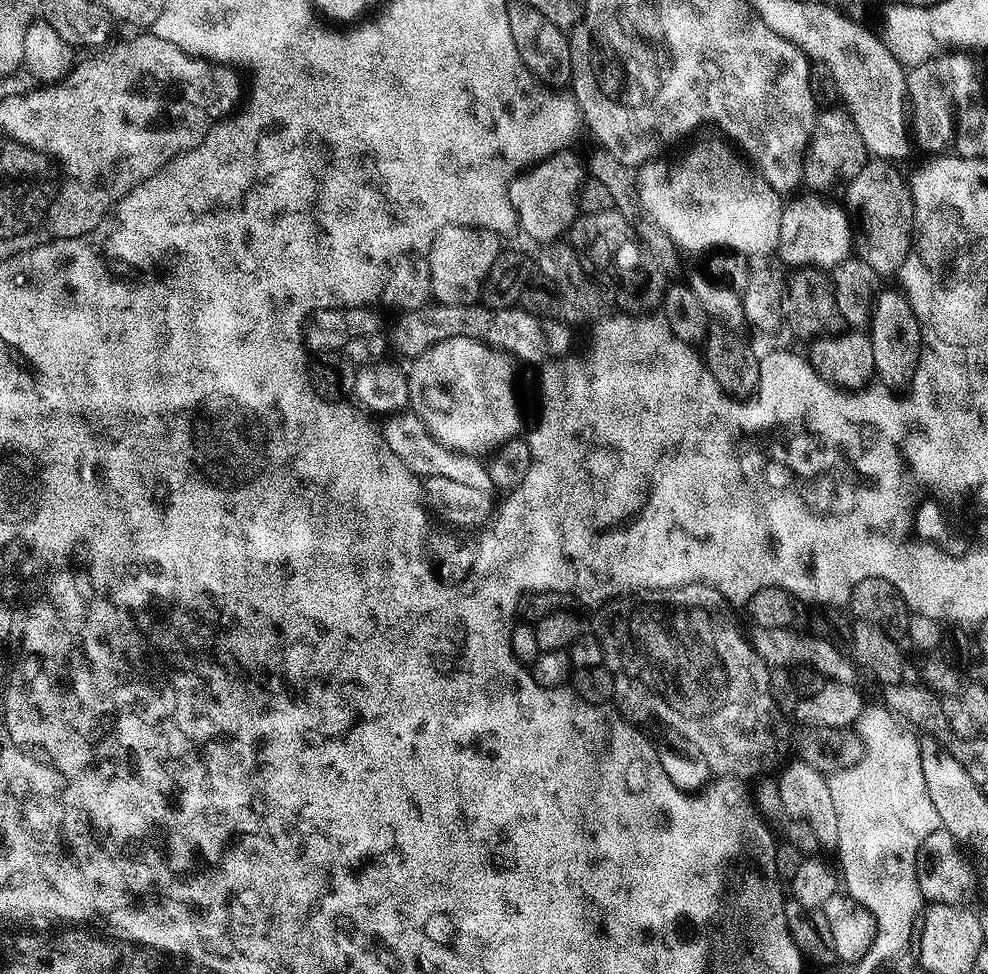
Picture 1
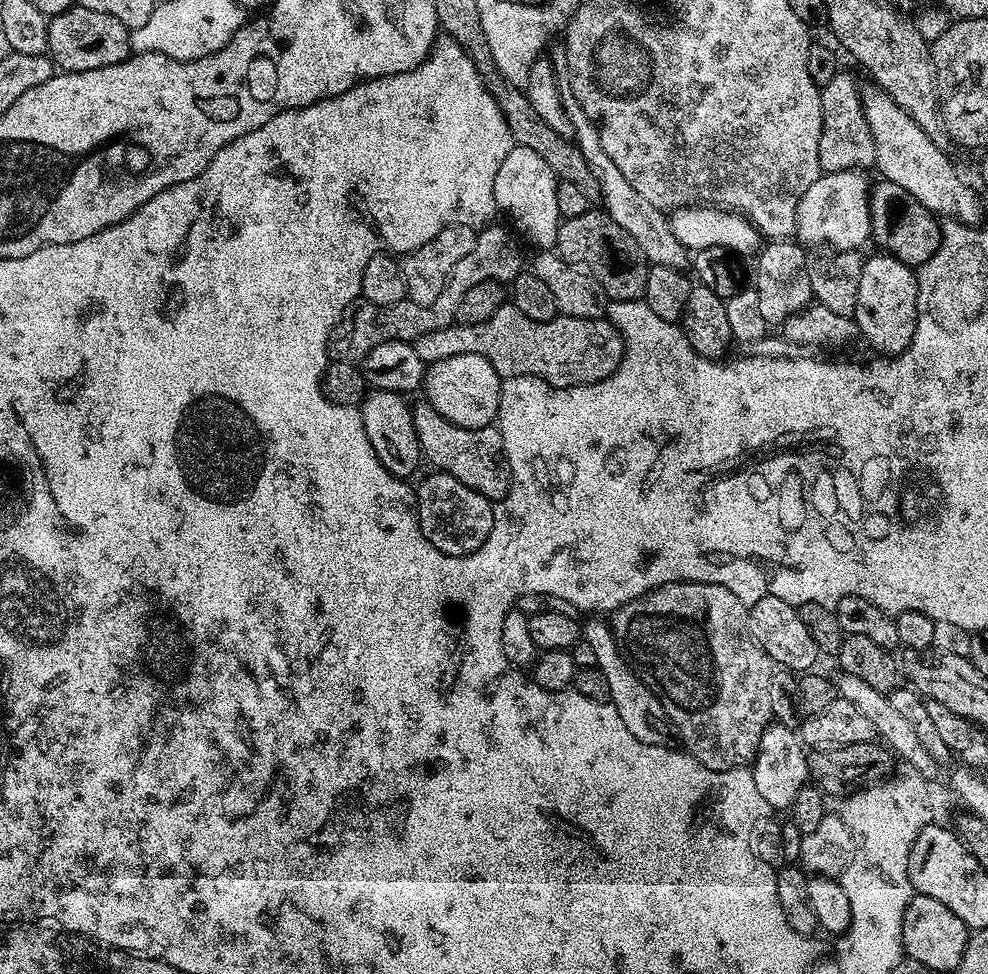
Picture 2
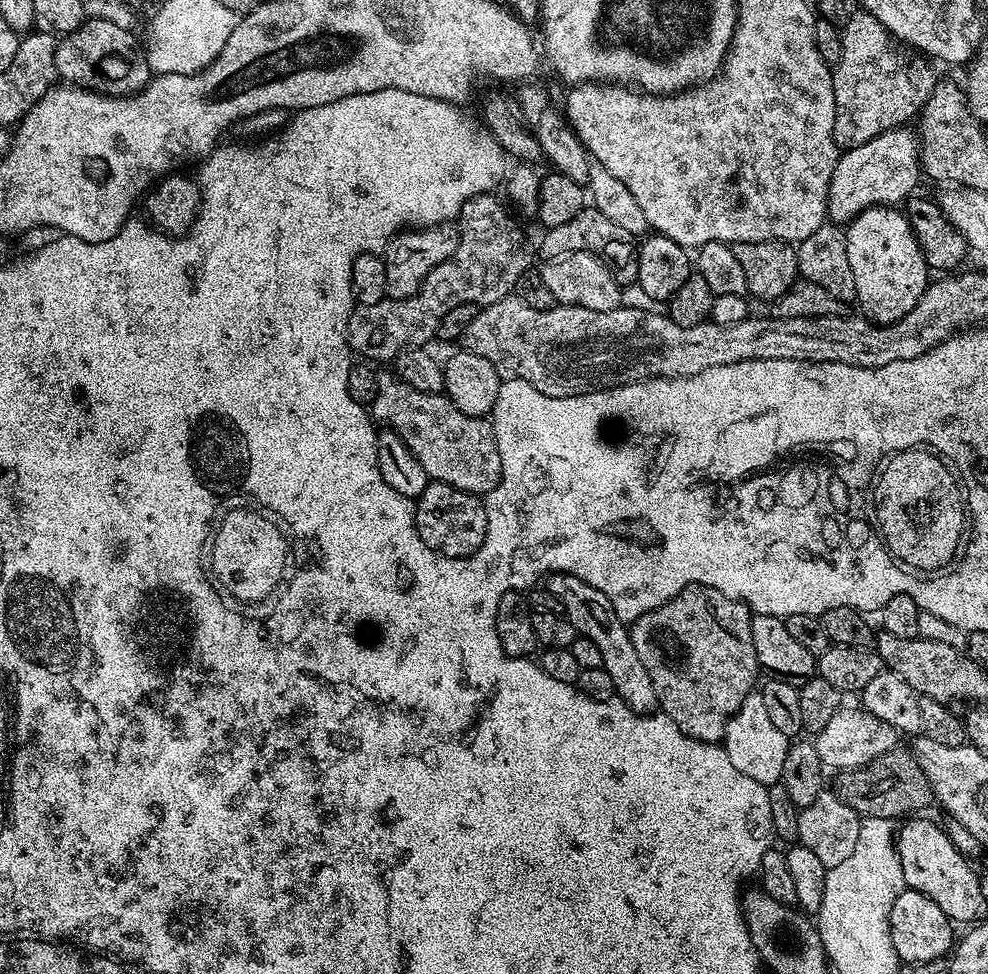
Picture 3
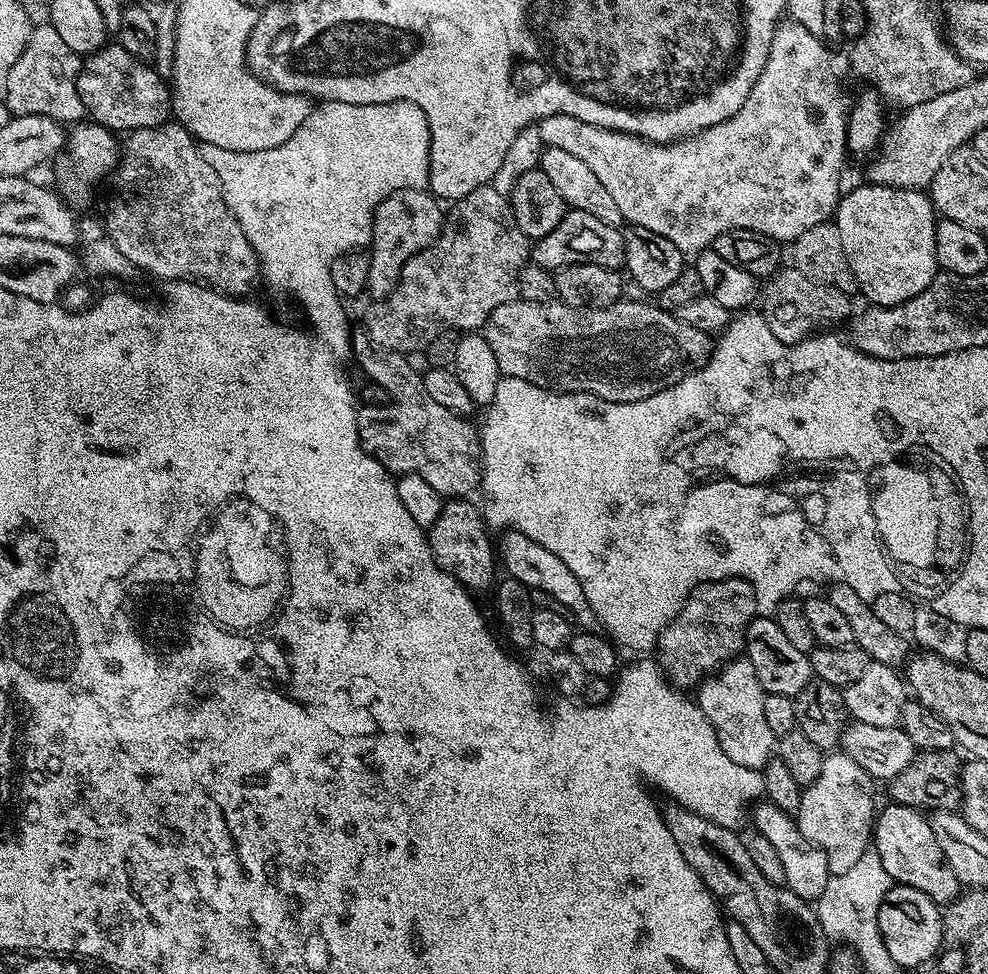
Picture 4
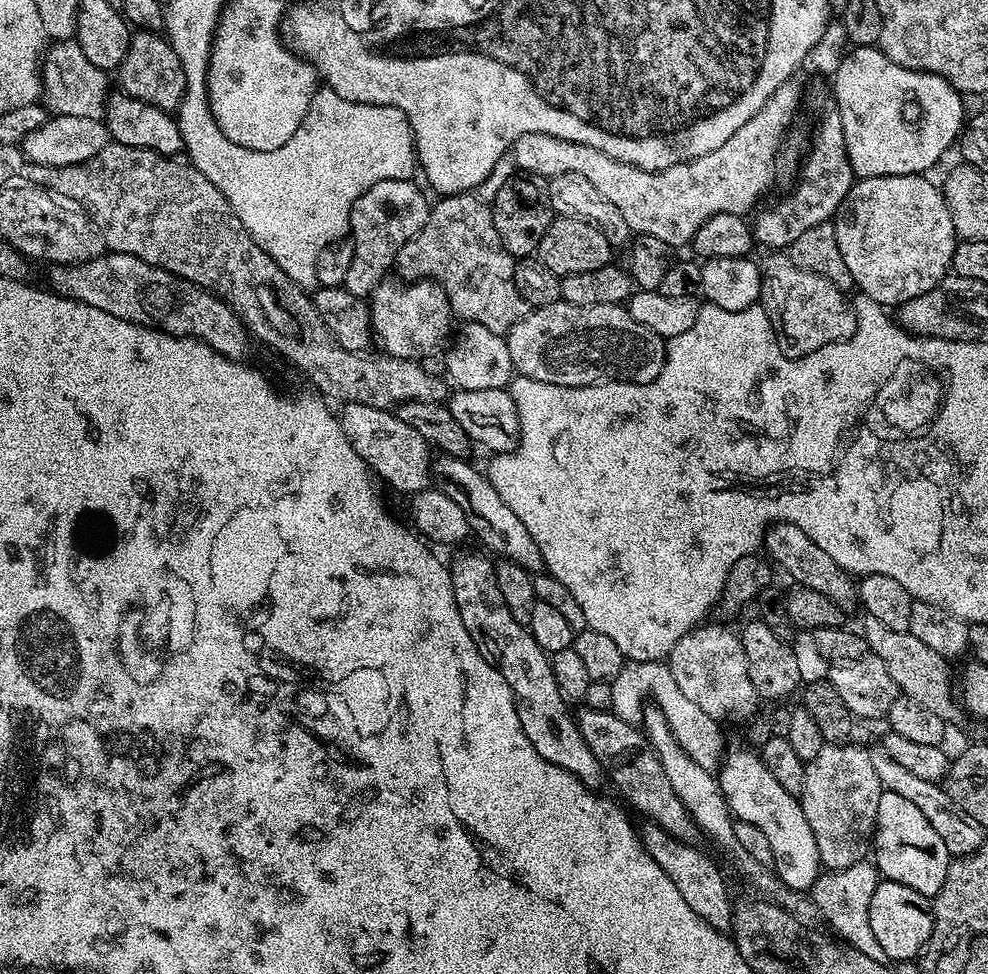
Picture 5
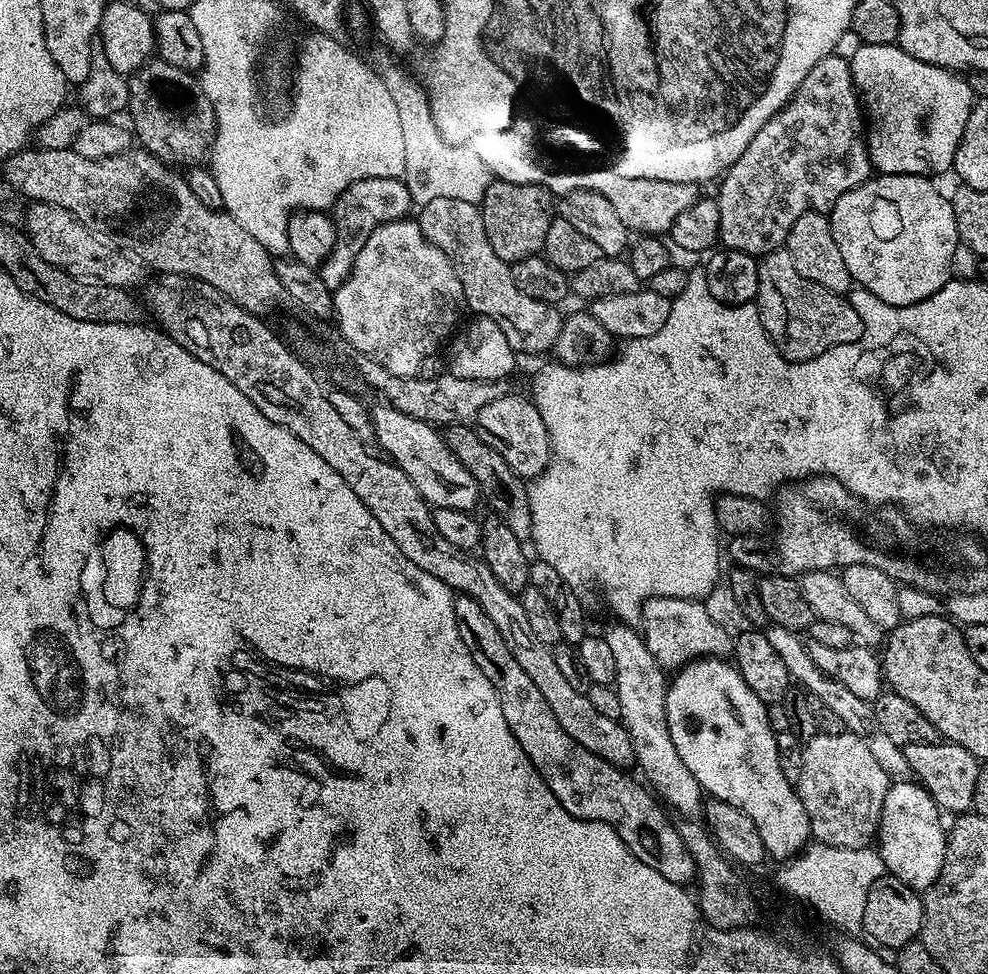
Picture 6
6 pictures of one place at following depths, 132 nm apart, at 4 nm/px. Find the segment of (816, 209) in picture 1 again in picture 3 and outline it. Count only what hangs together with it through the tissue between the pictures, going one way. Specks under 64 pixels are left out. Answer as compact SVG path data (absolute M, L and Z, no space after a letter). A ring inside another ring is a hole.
M908 126L891 128L870 138L870 142L862 142L862 146L841 151L834 166L834 178L830 178L829 221L847 225L867 208L903 205L917 191L916 183L922 180L921 146L917 133L910 129Z

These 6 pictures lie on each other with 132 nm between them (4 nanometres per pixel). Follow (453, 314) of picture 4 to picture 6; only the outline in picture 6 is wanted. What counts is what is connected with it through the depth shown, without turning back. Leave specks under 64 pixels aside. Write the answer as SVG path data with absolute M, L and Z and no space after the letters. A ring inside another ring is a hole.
M435 198L434 202L423 204L419 212L418 223L422 234L434 246L438 246L438 250L442 250L442 254L446 254L446 258L450 258L450 262L458 274L458 282L462 282L465 305L469 309L472 307L476 316L485 316L498 322L502 334L506 334L506 342L510 342L510 346L517 354L544 352L547 348L549 351L555 345L560 333L561 309L529 298L526 294L522 294L522 290L518 290L518 286L514 286L511 267L506 262L502 262L502 258L498 258L498 254L494 254L494 246L490 246L490 238L486 238L480 205L462 202L461 199Z

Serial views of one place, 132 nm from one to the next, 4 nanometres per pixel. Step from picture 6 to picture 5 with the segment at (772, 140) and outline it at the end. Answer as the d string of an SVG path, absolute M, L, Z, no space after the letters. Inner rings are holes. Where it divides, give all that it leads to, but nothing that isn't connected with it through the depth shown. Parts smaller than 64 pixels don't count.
M824 94L816 100L816 129L812 132L812 149L800 168L800 181L789 196L782 197L769 208L761 207L755 213L756 220L751 221L753 241L757 245L765 244L768 250L791 249L794 238L813 226L829 223L835 217L853 183L846 138L842 138L842 118L838 118L836 101L831 95Z

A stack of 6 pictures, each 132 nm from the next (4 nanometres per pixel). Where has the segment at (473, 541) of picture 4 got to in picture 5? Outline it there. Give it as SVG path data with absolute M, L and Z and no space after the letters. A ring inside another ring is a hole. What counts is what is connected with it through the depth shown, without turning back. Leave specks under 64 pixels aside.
M483 551L480 552L460 552L450 563L450 579L458 614L462 614L462 622L470 638L488 663L500 671L502 678L506 678L506 686L510 686L514 694L518 722L522 722L522 730L526 738L530 738L534 750L538 750L546 762L562 766L562 770L577 776L588 788L599 789L602 769L582 738L576 716L568 709L571 708L569 701L558 690L558 682L554 682L549 653L534 642L525 625L514 622L506 602L502 602L498 582L494 582L496 565Z

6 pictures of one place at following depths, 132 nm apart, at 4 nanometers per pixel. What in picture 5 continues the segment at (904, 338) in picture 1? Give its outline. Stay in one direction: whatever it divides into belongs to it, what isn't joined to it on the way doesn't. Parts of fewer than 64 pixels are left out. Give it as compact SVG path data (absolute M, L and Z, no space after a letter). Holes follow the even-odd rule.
M927 175L879 176L860 178L853 183L842 206L836 211L834 223L838 234L838 246L846 266L850 269L852 283L865 296L885 306L899 306L926 294L938 282L949 275L952 255L958 243L956 227L950 218L950 210L944 201L944 193L928 181Z

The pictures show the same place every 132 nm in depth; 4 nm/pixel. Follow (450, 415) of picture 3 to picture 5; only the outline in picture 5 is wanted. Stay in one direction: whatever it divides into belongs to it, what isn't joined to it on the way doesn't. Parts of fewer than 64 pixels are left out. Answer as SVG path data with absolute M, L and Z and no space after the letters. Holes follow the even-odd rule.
M352 403L343 405L341 411L343 412L340 413L338 419L347 441L350 442L351 449L362 458L364 464L367 464L378 478L380 476L392 489L402 492L406 496L415 495L429 485L432 448L414 428L410 428L408 424L398 420L389 409L372 408L365 404Z

